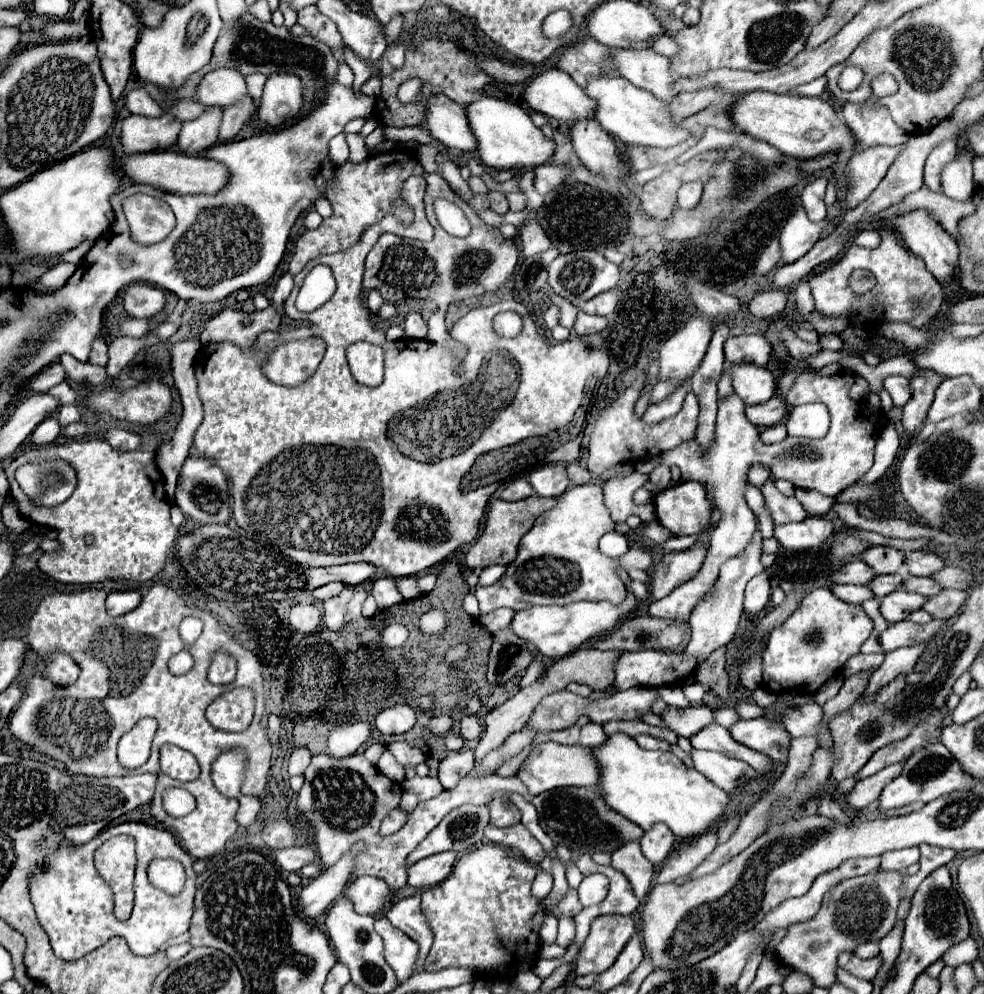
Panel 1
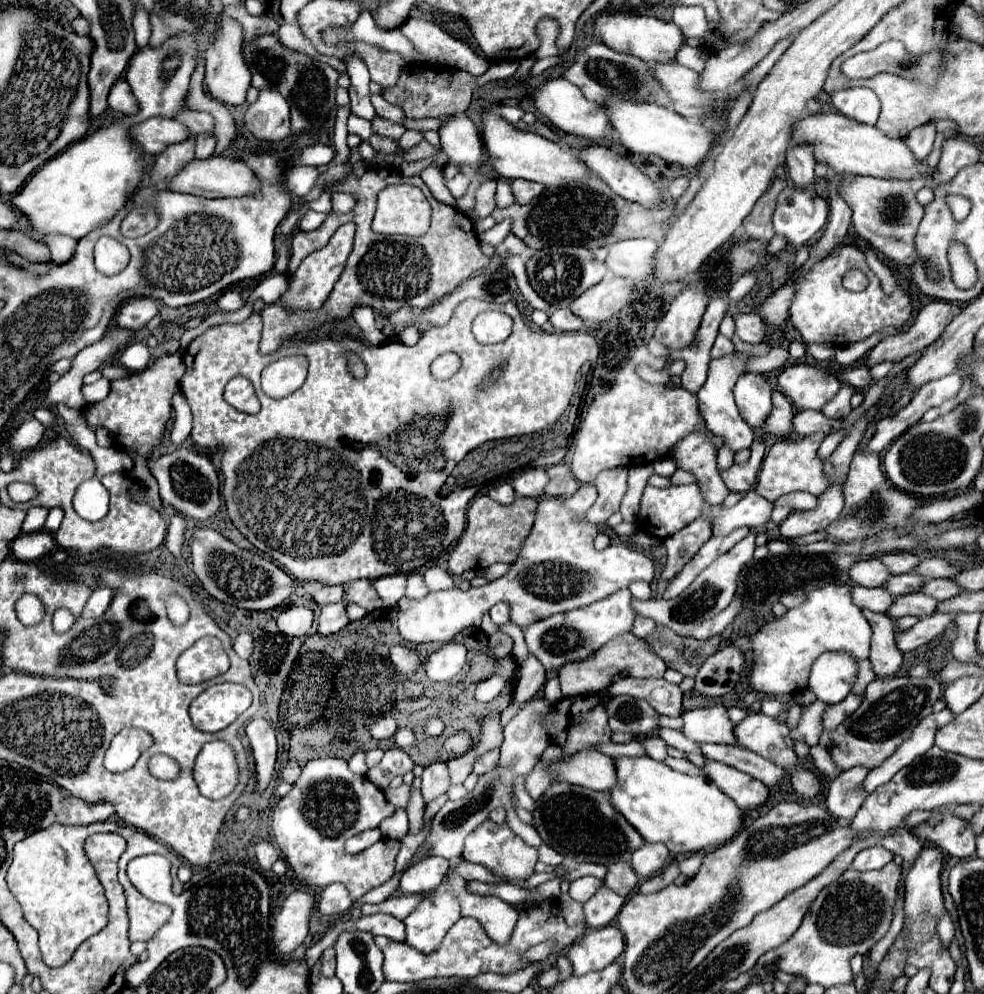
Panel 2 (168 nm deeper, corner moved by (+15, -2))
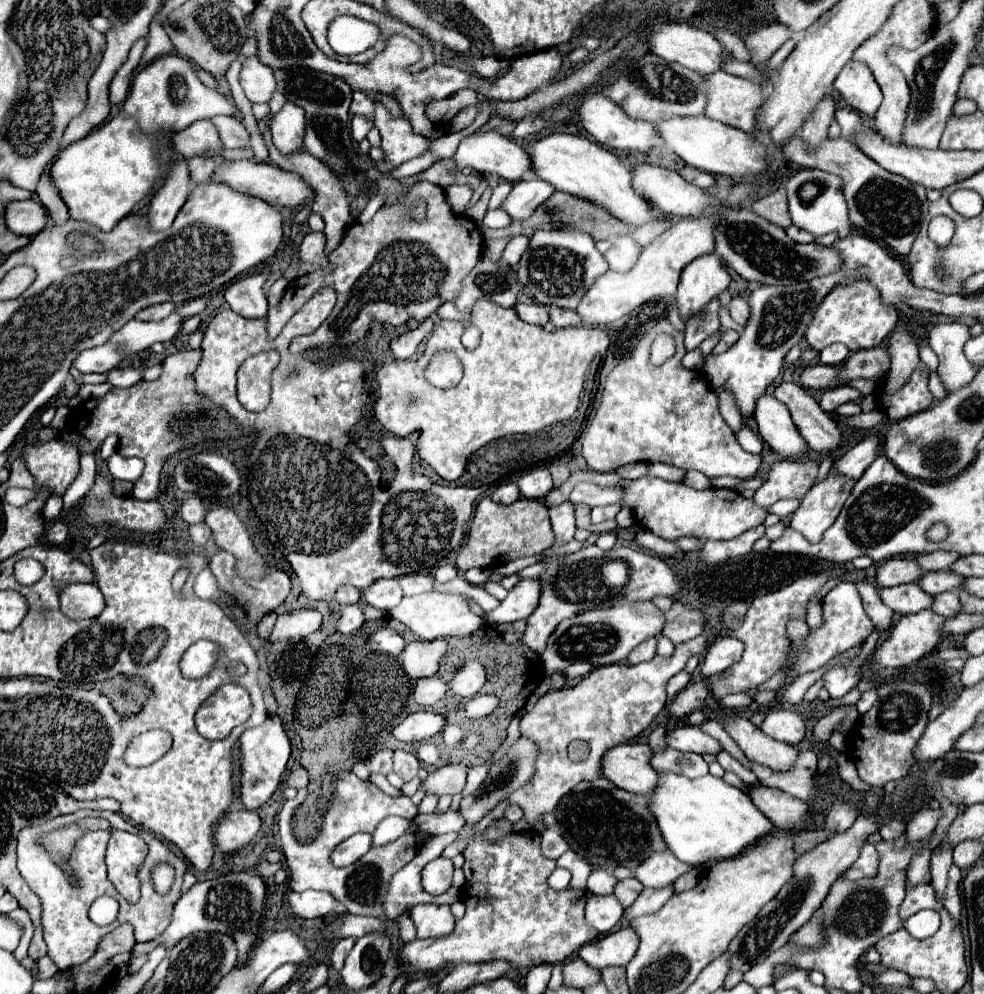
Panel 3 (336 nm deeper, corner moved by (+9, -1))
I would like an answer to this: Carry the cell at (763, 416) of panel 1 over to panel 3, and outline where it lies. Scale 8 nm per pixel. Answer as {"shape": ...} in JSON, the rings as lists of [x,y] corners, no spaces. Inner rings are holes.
{"shape":[[[781,383],[775,387],[775,395],[789,407],[797,431],[813,451],[827,455],[841,445],[841,431],[835,421],[803,387],[795,383]]]}

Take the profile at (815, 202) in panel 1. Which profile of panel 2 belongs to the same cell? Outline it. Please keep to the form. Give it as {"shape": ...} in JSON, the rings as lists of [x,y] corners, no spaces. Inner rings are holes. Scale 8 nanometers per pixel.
{"shape":[[[789,146],[785,166],[791,182],[797,188],[807,188],[809,184],[813,184],[815,164],[817,162],[813,158],[813,146]]]}

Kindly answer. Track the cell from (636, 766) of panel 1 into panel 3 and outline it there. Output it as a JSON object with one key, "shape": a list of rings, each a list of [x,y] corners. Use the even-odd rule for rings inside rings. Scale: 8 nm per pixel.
{"shape":[[[671,771],[659,773],[657,787],[649,795],[649,811],[653,813],[667,847],[679,861],[689,865],[707,865],[735,857],[773,829],[773,823],[753,805],[743,789],[727,785],[713,775],[687,779]]]}

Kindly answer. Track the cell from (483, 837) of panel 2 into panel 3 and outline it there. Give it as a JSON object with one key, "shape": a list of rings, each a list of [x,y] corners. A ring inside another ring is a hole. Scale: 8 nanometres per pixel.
{"shape":[[[537,831],[507,833],[493,843],[475,839],[463,855],[467,883],[461,889],[461,901],[467,905],[467,913],[447,937],[401,943],[399,963],[405,975],[441,971],[449,963],[475,965],[489,961],[507,961],[513,971],[527,971],[539,963],[563,963],[579,947],[597,939],[599,933],[583,917],[587,891],[555,891],[547,885],[555,861],[541,855],[541,835]]]}

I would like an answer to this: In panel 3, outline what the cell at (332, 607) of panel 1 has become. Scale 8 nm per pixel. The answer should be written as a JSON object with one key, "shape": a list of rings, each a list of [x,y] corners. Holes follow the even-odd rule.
{"shape":[[[345,605],[345,607],[341,607],[341,617],[337,621],[337,631],[339,633],[351,635],[351,633],[359,631],[363,623],[365,623],[365,617],[363,617],[359,605]]]}

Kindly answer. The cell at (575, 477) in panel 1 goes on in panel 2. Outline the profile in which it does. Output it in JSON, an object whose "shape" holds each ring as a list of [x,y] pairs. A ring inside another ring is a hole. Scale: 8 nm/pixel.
{"shape":[[[565,464],[549,466],[547,474],[549,474],[549,484],[545,486],[547,496],[569,498],[579,488],[579,482],[573,478],[569,466],[565,466]]]}

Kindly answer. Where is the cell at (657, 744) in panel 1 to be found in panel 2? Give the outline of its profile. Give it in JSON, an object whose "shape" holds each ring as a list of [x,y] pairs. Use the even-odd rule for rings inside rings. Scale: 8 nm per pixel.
{"shape":[[[649,736],[643,740],[643,746],[647,750],[647,754],[653,758],[653,760],[665,760],[667,758],[667,744],[663,738],[659,736]]]}

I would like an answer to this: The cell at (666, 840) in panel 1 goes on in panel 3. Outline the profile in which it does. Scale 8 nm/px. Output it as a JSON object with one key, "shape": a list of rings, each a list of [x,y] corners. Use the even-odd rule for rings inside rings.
{"shape":[[[669,849],[665,851],[655,851],[649,859],[645,859],[637,869],[635,877],[645,885],[645,887],[665,887],[673,883],[679,875],[687,873],[691,867],[683,861],[679,861]]]}

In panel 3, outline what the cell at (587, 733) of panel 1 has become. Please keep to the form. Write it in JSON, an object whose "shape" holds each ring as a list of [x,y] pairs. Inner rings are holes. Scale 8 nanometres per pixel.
{"shape":[[[657,749],[651,757],[651,767],[655,771],[673,771],[677,775],[685,775],[689,779],[707,775],[707,763],[701,755],[695,753],[681,753],[675,749]]]}

